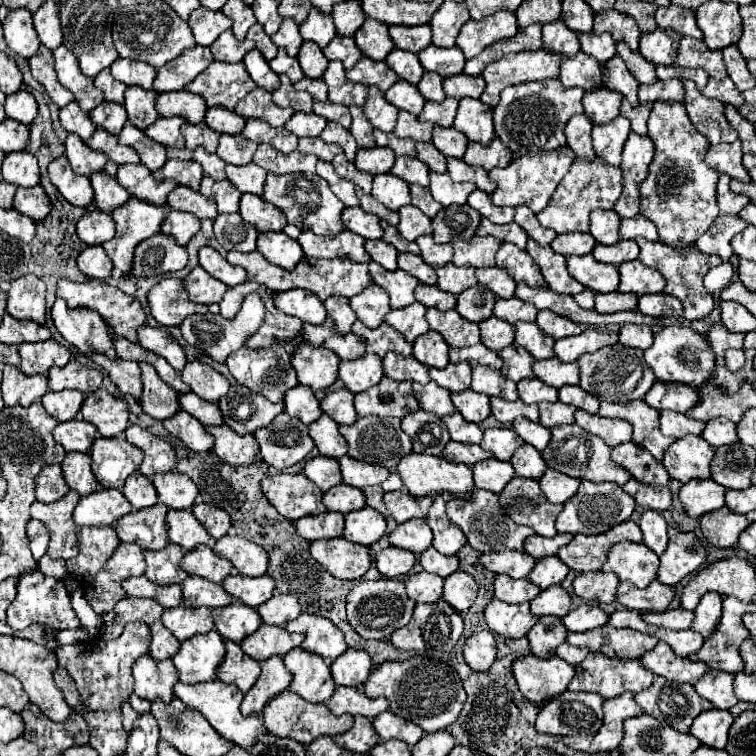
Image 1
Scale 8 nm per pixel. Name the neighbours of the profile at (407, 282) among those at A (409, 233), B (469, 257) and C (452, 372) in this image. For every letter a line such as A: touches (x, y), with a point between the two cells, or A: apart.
A: apart
B: apart
C: apart

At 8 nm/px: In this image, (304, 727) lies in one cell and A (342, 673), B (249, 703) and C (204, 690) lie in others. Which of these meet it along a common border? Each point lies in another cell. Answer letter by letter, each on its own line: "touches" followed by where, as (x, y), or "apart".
A: apart
B: touches (270, 700)
C: touches (262, 723)

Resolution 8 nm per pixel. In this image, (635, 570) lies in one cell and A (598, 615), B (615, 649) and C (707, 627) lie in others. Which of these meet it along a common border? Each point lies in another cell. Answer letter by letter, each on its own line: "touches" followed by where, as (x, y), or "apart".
A: apart
B: apart
C: apart

